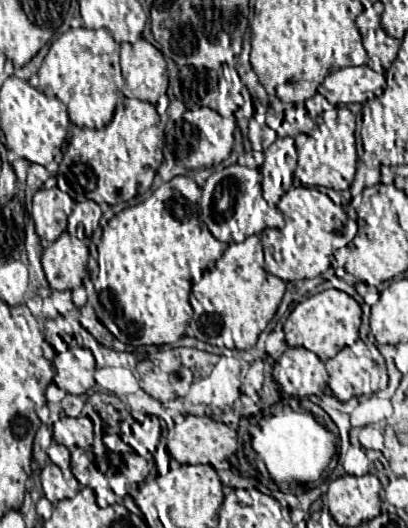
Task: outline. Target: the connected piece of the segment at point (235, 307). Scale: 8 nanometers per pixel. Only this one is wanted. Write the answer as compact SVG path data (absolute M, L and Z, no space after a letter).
M249 236L239 244L231 242L215 266L203 272L203 278L193 284L191 292L193 318L189 326L197 340L223 346L223 338L227 336L225 332L229 332L235 348L249 350L255 346L259 334L275 316L285 294L285 282L269 274L262 266L264 263L259 236Z

